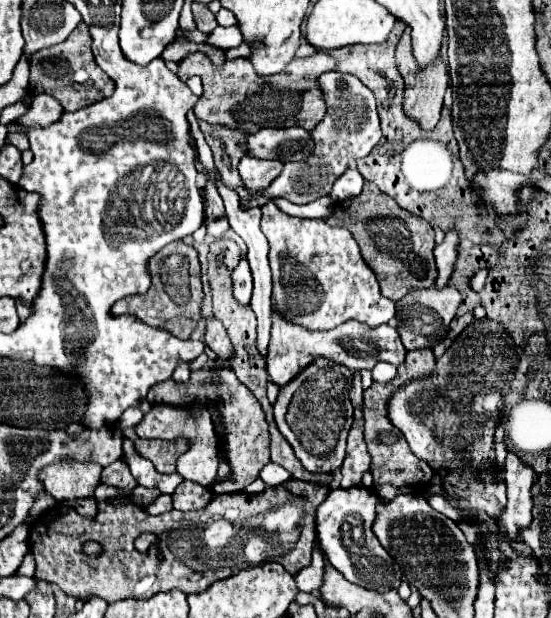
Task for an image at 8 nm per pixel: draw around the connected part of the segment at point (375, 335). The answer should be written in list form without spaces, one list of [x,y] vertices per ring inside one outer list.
[[[273,313],[271,343],[269,343],[269,353],[267,353],[267,373],[271,377],[271,383],[283,387],[319,355],[327,357],[335,363],[347,365],[353,371],[363,371],[363,369],[371,369],[373,363],[377,363],[377,361],[387,361],[387,363],[393,363],[395,367],[399,367],[405,359],[405,353],[407,353],[407,349],[403,347],[401,339],[399,339],[399,331],[389,325],[371,329],[363,323],[347,321],[331,331],[313,331],[311,333],[299,325],[283,321],[279,315]]]

